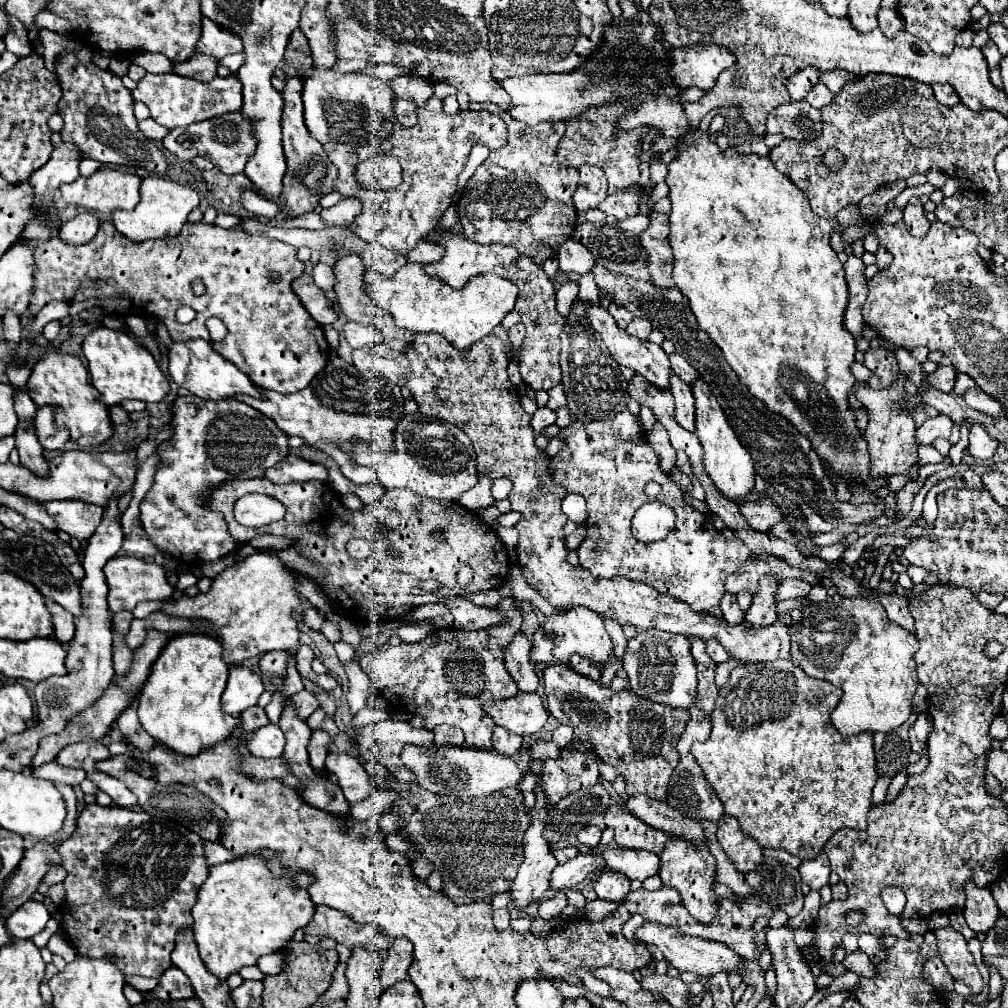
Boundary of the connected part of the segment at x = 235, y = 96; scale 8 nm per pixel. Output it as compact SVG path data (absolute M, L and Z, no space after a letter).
M145 74L145 78L141 78L137 88L133 90L133 98L149 108L155 122L165 126L167 130L173 130L228 112L240 111L243 104L241 90L243 86L239 86L239 78L235 78L235 74L227 78L217 76L211 82L197 82L179 74Z

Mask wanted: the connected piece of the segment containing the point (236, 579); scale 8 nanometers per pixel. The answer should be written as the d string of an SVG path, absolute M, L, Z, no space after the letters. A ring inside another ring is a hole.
M253 554L223 570L207 592L199 592L197 596L181 596L177 600L165 600L161 612L175 618L207 620L209 624L213 624L211 636L221 642L223 660L229 666L235 666L243 664L249 658L263 656L271 650L293 648L299 642L299 594L293 588L295 580L291 576L291 570L279 558L269 554Z

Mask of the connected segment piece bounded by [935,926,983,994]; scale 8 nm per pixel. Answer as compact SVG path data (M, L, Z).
M951 926L937 928L935 936L937 936L939 956L941 956L943 964L947 966L949 974L955 980L965 982L975 994L979 994L983 990L983 978L975 966L973 954L969 952L965 938Z

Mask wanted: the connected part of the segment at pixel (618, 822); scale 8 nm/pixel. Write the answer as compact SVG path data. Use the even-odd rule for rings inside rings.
M609 806L603 818L605 826L615 830L615 844L619 848L633 848L633 850L649 850L660 855L667 842L667 834L653 830L651 826L643 824L633 814L625 812L623 806Z

